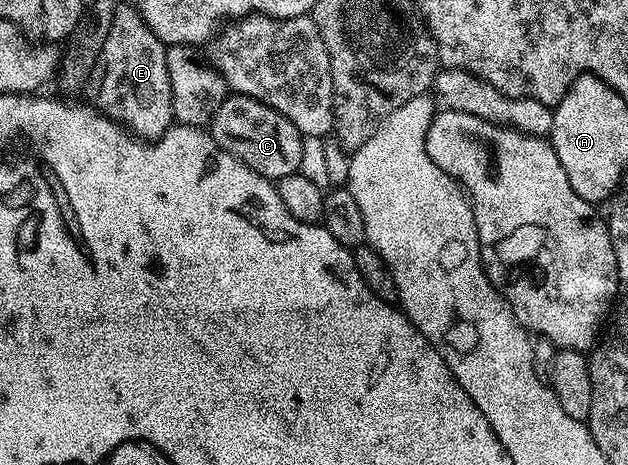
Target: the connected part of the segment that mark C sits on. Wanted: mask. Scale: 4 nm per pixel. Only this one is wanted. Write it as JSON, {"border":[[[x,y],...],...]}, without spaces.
{"border":[[[228,95],[209,125],[213,139],[233,158],[269,181],[277,182],[299,171],[304,135],[285,114],[248,96]]]}

